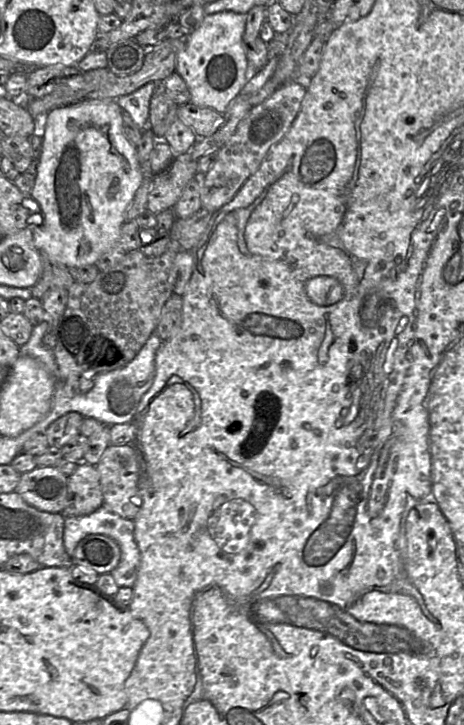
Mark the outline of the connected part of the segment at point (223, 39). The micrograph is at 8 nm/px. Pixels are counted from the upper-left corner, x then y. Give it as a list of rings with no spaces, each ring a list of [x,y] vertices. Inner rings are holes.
[[[218,12],[206,15],[200,26],[186,36],[185,47],[177,56],[176,73],[185,81],[191,103],[223,114],[252,78],[243,41],[245,22],[244,14]]]

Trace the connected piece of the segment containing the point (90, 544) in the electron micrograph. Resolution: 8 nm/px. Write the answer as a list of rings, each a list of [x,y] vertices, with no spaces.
[[[89,534],[76,546],[73,565],[92,568],[101,575],[114,570],[120,558],[120,547],[113,538],[103,534]]]

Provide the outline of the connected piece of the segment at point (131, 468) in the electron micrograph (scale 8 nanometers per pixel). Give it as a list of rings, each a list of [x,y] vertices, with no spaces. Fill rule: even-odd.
[[[109,445],[95,466],[100,474],[103,505],[122,518],[134,520],[142,506],[139,456],[135,446]]]

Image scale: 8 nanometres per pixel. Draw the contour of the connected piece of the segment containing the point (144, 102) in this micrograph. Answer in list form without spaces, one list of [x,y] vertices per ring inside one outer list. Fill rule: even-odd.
[[[149,82],[134,92],[116,99],[117,104],[130,115],[140,130],[148,127],[150,101],[158,83]]]

